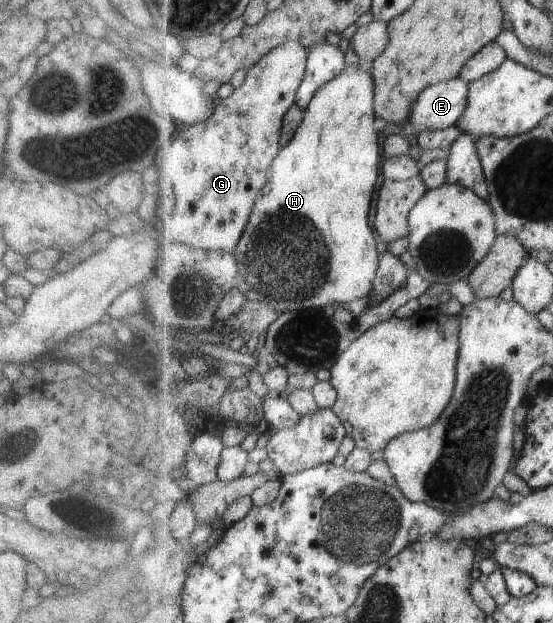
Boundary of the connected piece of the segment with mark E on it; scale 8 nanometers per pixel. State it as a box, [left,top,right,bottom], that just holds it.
[410,77,470,134]

